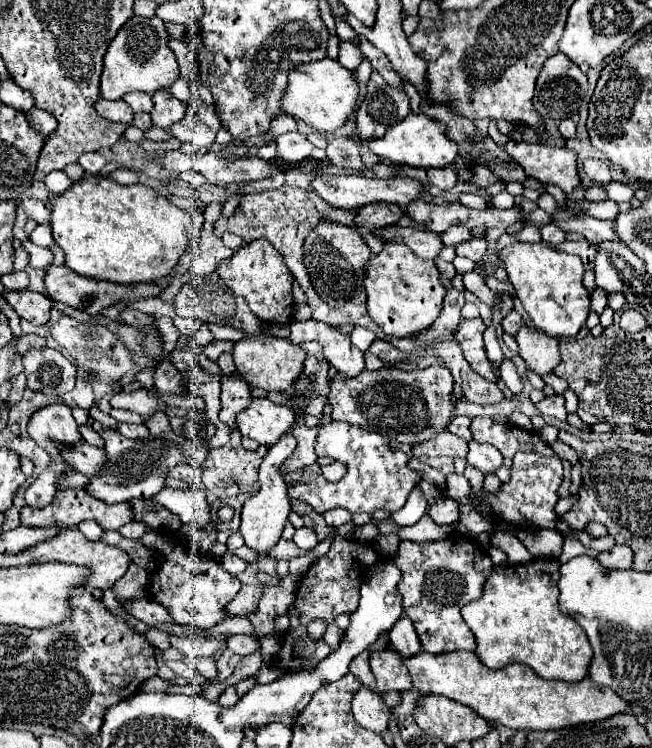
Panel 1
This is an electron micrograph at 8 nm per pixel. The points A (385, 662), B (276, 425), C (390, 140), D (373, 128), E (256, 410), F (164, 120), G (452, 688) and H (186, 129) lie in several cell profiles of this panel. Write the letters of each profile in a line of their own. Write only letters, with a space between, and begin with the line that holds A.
A
B E
C
D
F
G
H

